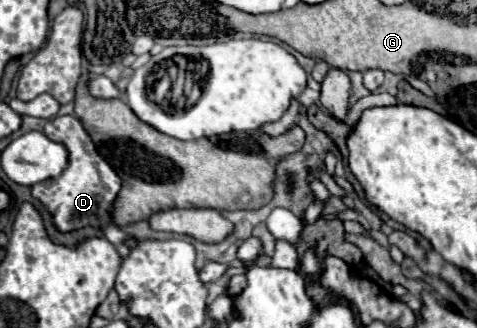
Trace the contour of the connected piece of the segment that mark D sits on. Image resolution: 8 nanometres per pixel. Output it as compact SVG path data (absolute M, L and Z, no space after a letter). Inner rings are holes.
M69 114L69 116L57 116L51 118L45 126L45 134L47 138L51 138L53 142L59 142L67 148L69 152L69 160L67 160L67 168L63 170L63 174L59 178L49 178L45 182L33 184L31 192L33 196L49 208L49 212L53 214L55 226L61 232L69 232L81 226L105 226L111 224L111 206L113 200L121 188L121 178L115 174L115 170L97 154L89 134L83 130L81 122Z

